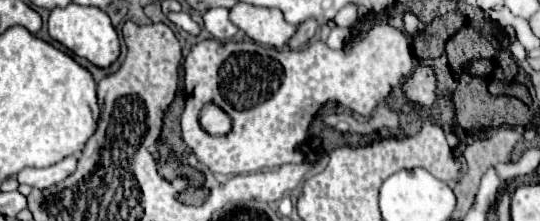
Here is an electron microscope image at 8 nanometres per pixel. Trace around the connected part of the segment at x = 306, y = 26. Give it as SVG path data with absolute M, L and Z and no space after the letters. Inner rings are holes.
M313 19L301 23L299 29L297 29L297 33L291 37L289 47L291 47L291 49L301 49L301 47L315 35L315 31L317 31L317 23L315 23Z

